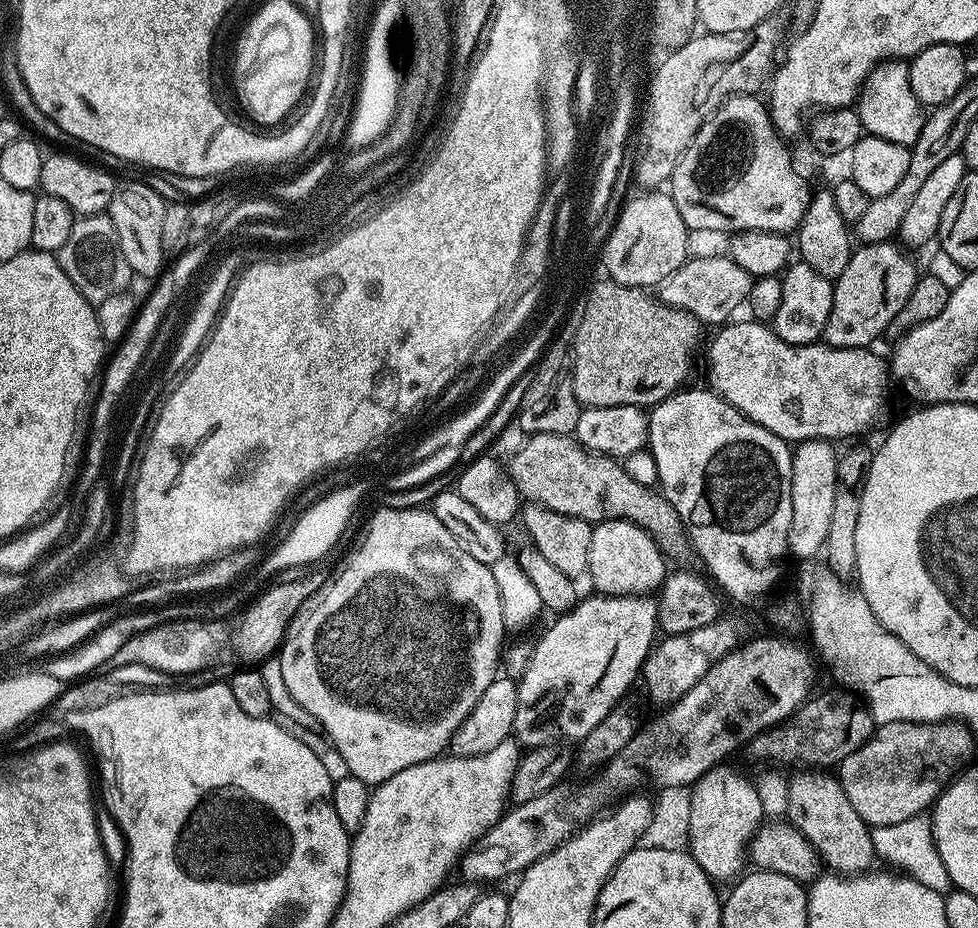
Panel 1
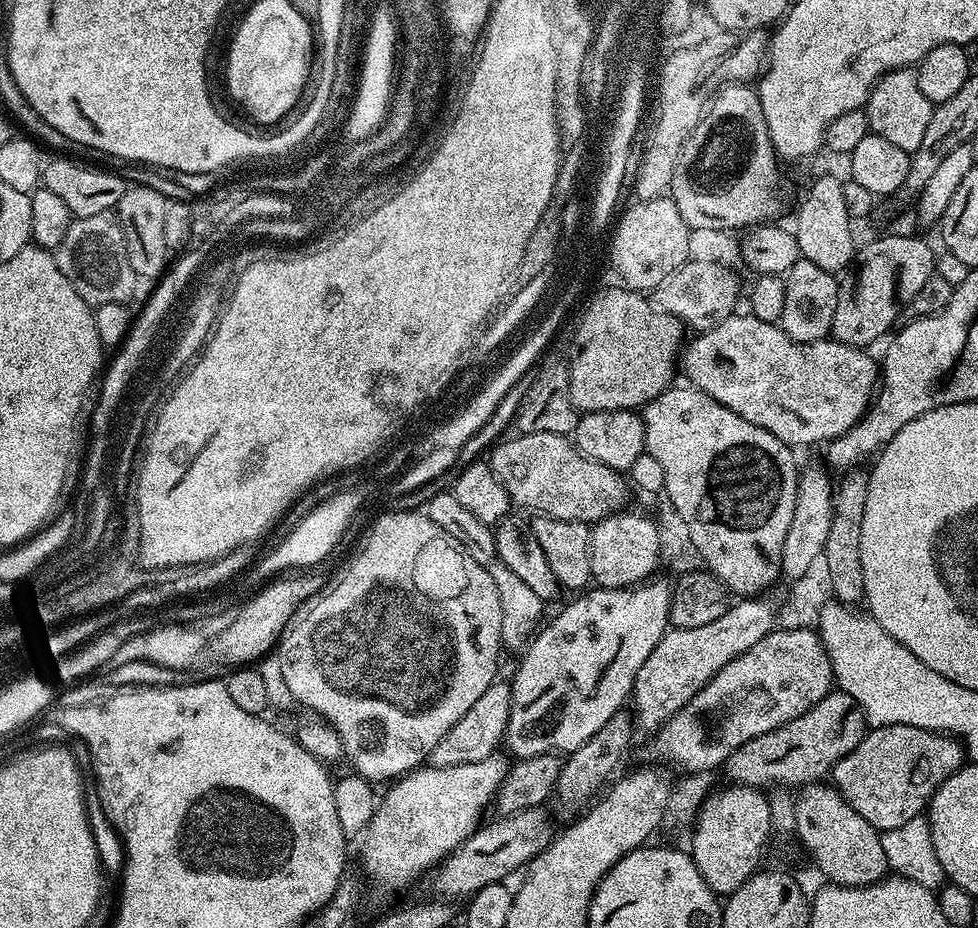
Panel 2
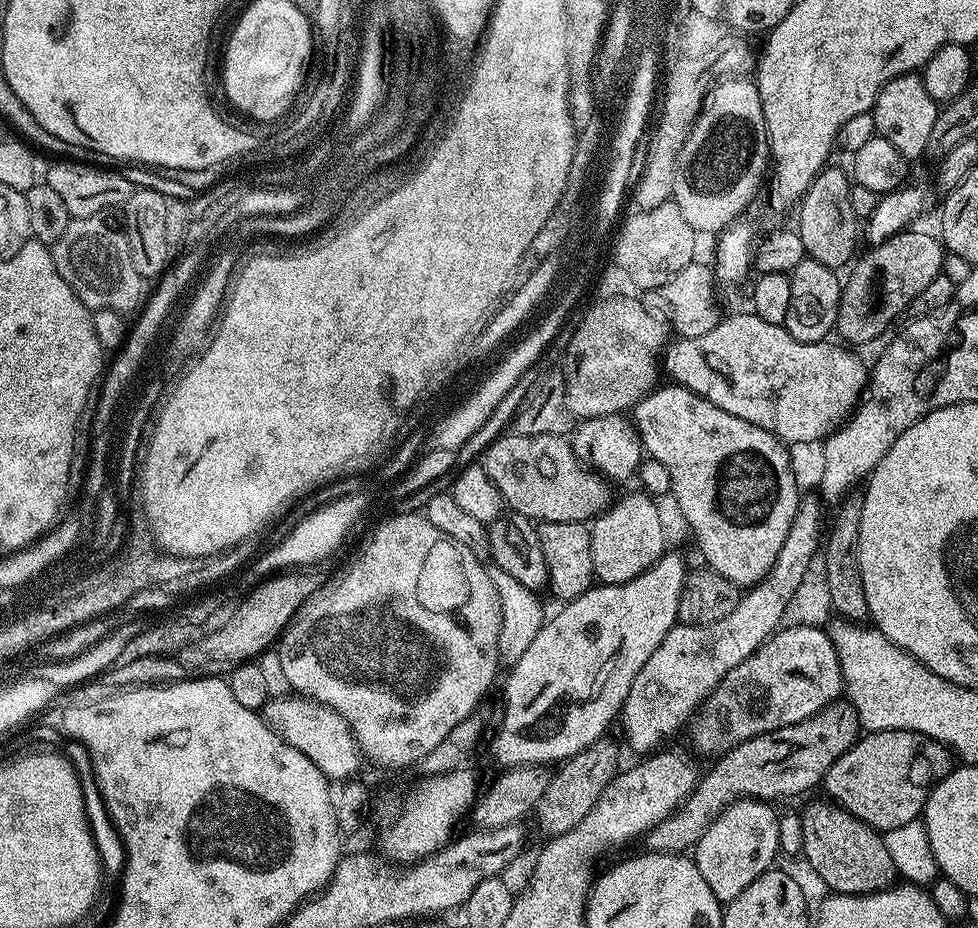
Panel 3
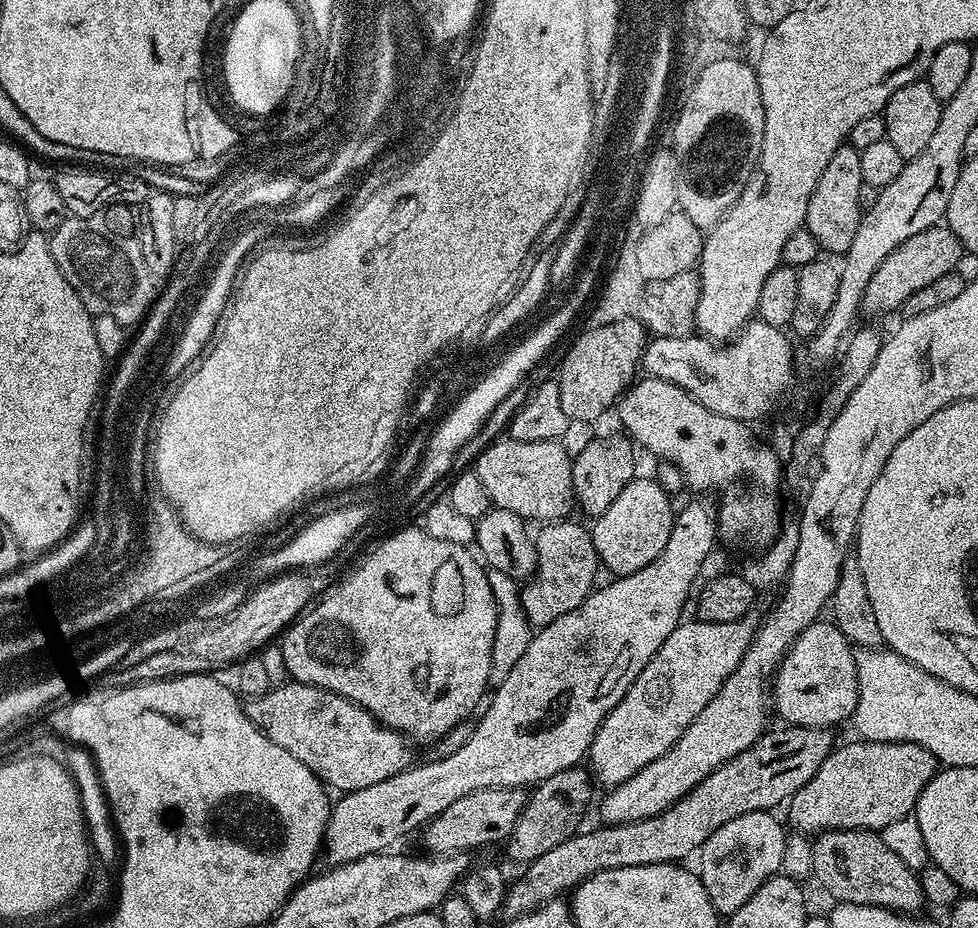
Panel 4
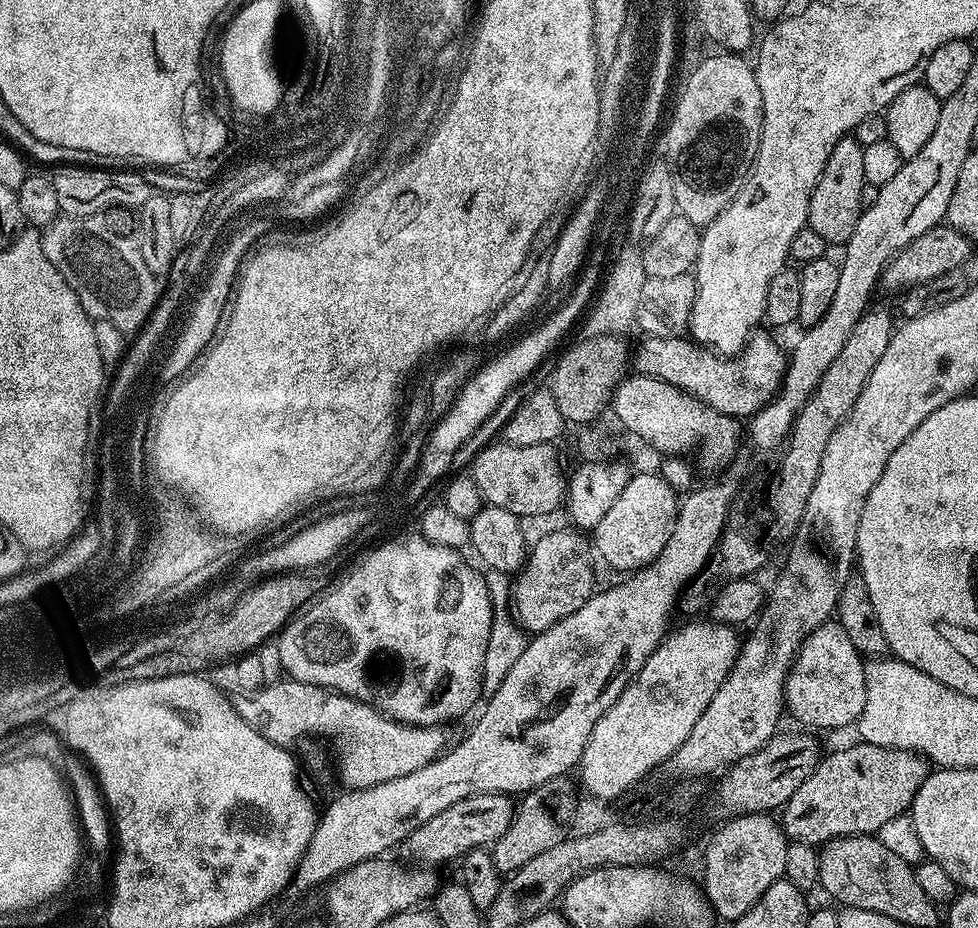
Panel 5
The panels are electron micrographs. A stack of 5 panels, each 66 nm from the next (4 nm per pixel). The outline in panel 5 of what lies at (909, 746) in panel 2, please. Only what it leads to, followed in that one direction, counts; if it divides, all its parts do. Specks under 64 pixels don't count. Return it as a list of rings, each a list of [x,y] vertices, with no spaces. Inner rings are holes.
[[[855,742],[849,748],[840,748],[823,757],[816,769],[794,790],[794,794],[784,803],[782,827],[789,841],[797,844],[823,846],[840,836],[867,836],[879,833],[880,828],[890,820],[905,815],[911,809],[914,798],[930,771],[929,761],[919,753],[898,751],[863,742]]]

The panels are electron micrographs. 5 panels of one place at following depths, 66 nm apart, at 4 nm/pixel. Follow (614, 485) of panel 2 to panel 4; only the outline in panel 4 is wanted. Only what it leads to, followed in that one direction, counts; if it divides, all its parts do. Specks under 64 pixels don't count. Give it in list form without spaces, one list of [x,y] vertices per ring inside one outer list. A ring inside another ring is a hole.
[[[511,438],[495,440],[495,442],[493,442],[493,444],[491,444],[491,446],[489,446],[488,449],[484,451],[479,458],[477,458],[474,465],[474,471],[478,478],[478,482],[482,482],[482,486],[486,486],[486,494],[488,495],[489,501],[491,501],[491,503],[497,508],[510,510],[510,514],[518,514],[526,522],[532,522],[532,520],[552,520],[548,522],[560,522],[556,520],[562,519],[563,516],[571,510],[571,508],[574,508],[574,493],[572,490],[573,457],[570,455],[570,452],[568,456],[567,450],[564,449],[562,445],[563,443],[561,443],[560,440],[547,440],[546,442],[518,442]]]

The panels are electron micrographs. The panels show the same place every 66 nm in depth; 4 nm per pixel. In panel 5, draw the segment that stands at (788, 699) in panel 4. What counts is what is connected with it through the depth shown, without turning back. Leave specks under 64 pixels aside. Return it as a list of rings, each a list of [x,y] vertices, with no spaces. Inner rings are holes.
[[[833,618],[826,621],[814,634],[810,634],[800,648],[800,655],[792,665],[792,673],[788,675],[786,689],[786,704],[798,719],[812,728],[844,728],[847,724],[855,725],[860,719],[862,710],[866,706],[866,667],[865,657],[854,650],[854,642],[846,635],[846,630],[840,621]]]

